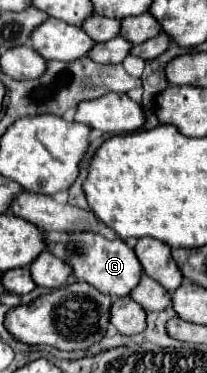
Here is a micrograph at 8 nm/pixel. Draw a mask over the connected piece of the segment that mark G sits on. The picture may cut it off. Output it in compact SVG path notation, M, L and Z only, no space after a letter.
M75 232L75 234L61 234L59 242L55 244L49 244L47 238L45 242L49 252L53 252L57 258L73 266L73 276L77 280L89 282L91 286L95 286L103 294L109 294L111 298L129 296L133 286L137 286L137 282L141 282L143 278L143 270L133 248L129 248L123 240L107 240L101 234L93 232Z

